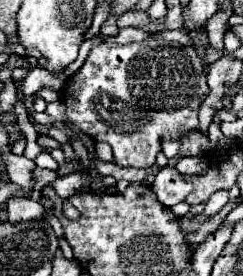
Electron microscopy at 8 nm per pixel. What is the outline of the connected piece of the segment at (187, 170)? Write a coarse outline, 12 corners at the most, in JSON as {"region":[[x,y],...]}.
{"region":[[182,158],[176,164],[180,174],[200,174],[202,158]]}

